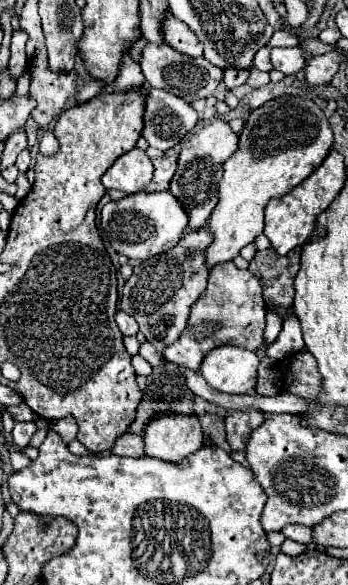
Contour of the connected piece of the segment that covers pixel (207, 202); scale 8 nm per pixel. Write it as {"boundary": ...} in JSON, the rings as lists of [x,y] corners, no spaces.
{"boundary":[[[213,121],[205,125],[201,131],[193,133],[179,155],[177,173],[173,175],[169,191],[177,197],[177,201],[183,205],[183,209],[189,215],[189,225],[185,233],[193,233],[207,225],[209,215],[213,207],[217,205],[217,187],[223,175],[223,163],[237,151],[237,135],[231,131],[229,123],[225,121]]]}

